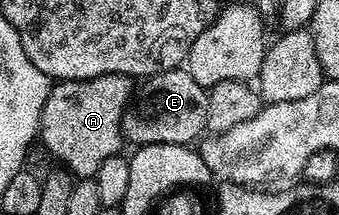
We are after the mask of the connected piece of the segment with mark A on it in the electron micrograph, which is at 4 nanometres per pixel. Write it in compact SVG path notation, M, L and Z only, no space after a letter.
M106 74L80 82L56 81L45 100L45 108L39 117L38 141L76 179L94 178L97 168L109 160L109 156L120 153L125 146L123 136L123 113L133 93L133 82L126 74Z

